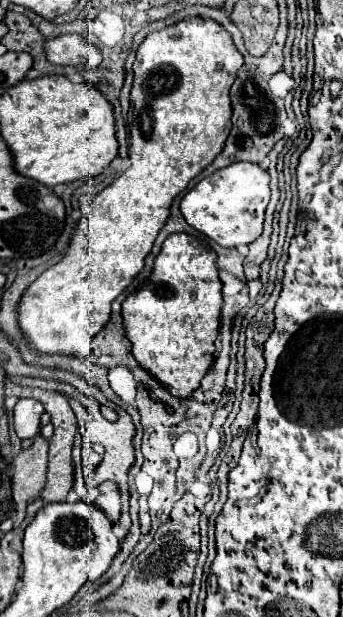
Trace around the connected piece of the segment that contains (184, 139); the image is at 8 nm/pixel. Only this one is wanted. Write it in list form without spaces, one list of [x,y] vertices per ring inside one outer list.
[[[192,16],[192,18],[186,18],[186,20],[180,20],[176,26],[168,26],[168,28],[162,28],[162,30],[156,30],[156,32],[150,32],[146,36],[146,40],[140,44],[138,52],[136,52],[136,60],[134,60],[134,86],[132,86],[132,94],[130,94],[130,102],[132,102],[132,114],[130,114],[130,162],[132,166],[120,176],[116,178],[108,188],[104,188],[94,200],[92,204],[84,210],[84,218],[80,220],[78,224],[78,230],[76,234],[72,236],[70,240],[70,246],[68,246],[68,252],[64,254],[64,258],[48,268],[46,272],[40,274],[40,278],[36,278],[30,286],[28,286],[28,292],[24,292],[22,300],[20,300],[20,326],[22,326],[22,332],[26,334],[30,346],[42,354],[76,354],[76,356],[88,356],[90,354],[90,342],[92,338],[104,328],[104,324],[110,320],[110,304],[112,300],[134,280],[134,276],[144,268],[144,258],[150,254],[152,250],[152,244],[158,236],[158,232],[162,230],[162,226],[166,224],[168,216],[170,216],[170,206],[174,202],[174,198],[188,186],[188,182],[198,176],[208,164],[212,164],[212,160],[222,152],[224,148],[224,142],[230,134],[230,128],[232,128],[232,104],[230,104],[230,86],[234,84],[236,76],[238,76],[238,70],[242,68],[244,64],[244,58],[242,54],[238,52],[230,32],[224,30],[222,24],[218,24],[216,20],[212,18],[200,18],[200,16]]]

